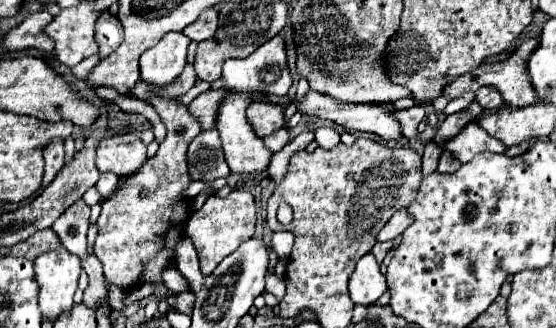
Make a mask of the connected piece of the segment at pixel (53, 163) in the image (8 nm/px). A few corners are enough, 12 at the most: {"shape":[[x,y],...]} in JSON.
{"shape":[[60,139],[44,148],[46,175],[42,187],[56,177],[64,165],[64,145]]}

